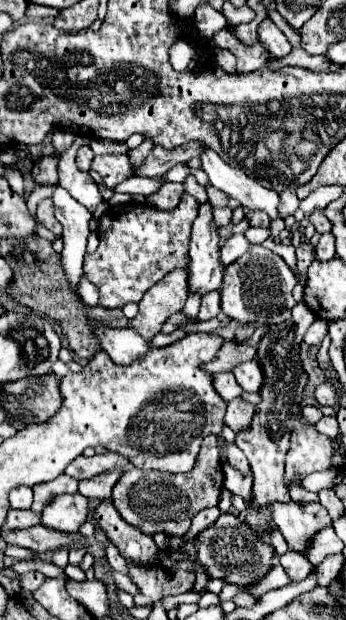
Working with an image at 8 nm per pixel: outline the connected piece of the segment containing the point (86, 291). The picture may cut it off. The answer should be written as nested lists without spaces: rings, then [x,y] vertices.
[[[83,275],[81,281],[79,281],[79,295],[85,303],[89,305],[97,305],[97,299],[99,299],[99,291],[93,283],[89,283],[89,279]]]

